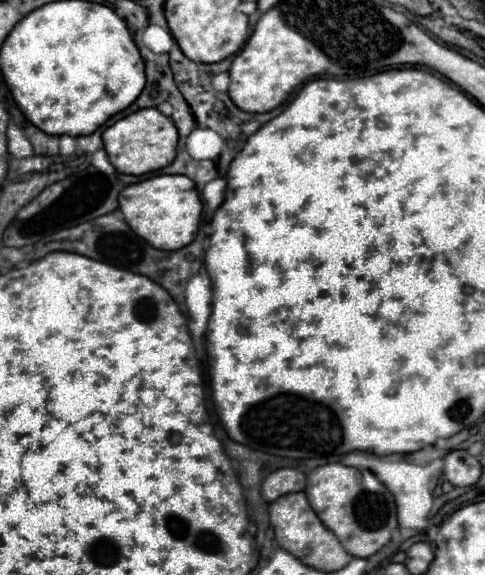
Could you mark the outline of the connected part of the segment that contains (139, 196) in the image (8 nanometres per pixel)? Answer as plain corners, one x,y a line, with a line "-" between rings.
152,176
120,192
120,210
128,226
148,244
158,250
180,250
196,238
202,200
188,176

